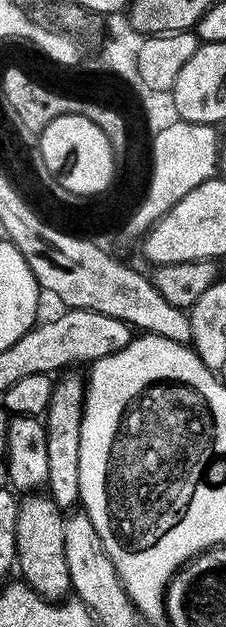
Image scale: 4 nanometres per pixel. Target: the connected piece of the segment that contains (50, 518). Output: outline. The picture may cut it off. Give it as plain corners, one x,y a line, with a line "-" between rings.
28,494
19,501
16,510
16,559
23,583
53,602
69,595
72,583
70,570
66,570
66,526
65,513
47,494

